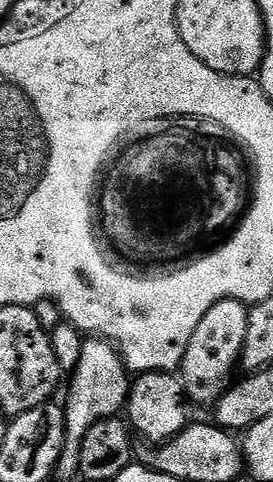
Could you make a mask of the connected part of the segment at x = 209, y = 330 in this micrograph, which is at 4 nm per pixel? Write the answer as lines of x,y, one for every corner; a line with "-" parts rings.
223,300
206,309
203,320
192,327
189,343
181,358
179,377
185,386
185,397
190,403
212,407
231,385
233,369
238,369
241,350
247,340
250,307
239,300

